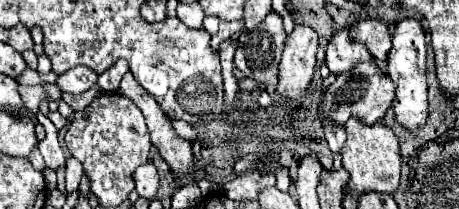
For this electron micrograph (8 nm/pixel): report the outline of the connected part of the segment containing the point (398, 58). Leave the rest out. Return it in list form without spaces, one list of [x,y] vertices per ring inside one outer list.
[[[404,19],[394,27],[394,39],[392,49],[388,53],[388,77],[396,85],[396,97],[394,97],[394,113],[396,121],[410,129],[412,133],[418,133],[418,129],[424,127],[428,119],[428,83],[426,83],[426,39],[424,29],[416,19]]]

